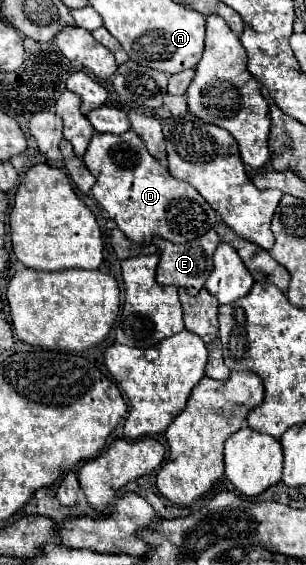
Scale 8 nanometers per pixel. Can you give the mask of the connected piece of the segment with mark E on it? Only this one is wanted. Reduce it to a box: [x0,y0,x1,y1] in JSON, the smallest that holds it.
[155,230,219,296]

